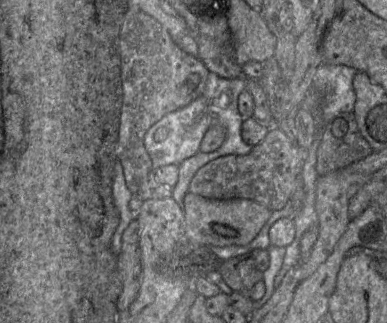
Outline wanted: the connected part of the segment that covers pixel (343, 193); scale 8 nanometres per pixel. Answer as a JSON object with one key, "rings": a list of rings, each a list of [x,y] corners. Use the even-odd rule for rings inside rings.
{"rings":[[[350,165],[324,176],[318,176],[315,199],[315,213],[319,218],[319,235],[317,241],[313,246],[310,257],[305,259],[300,253],[300,240],[296,239],[296,237],[294,238],[293,242],[286,247],[283,265],[275,278],[275,288],[293,267],[298,266],[295,270],[294,277],[299,284],[312,275],[320,264],[326,261],[352,219],[348,212],[350,199],[370,179],[370,176],[356,173],[355,170],[351,170]]]}

